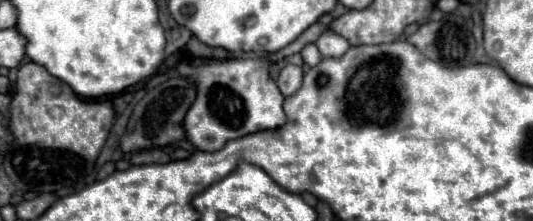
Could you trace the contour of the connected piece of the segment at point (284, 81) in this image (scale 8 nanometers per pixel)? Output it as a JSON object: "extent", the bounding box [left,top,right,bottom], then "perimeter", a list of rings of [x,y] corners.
{"extent":[277,63,303,97],"perimeter":[[[287,63],[281,73],[279,73],[279,79],[277,79],[277,87],[281,89],[281,93],[285,97],[293,95],[299,87],[301,87],[301,81],[303,81],[303,69],[297,67],[297,65],[291,65]]]}

